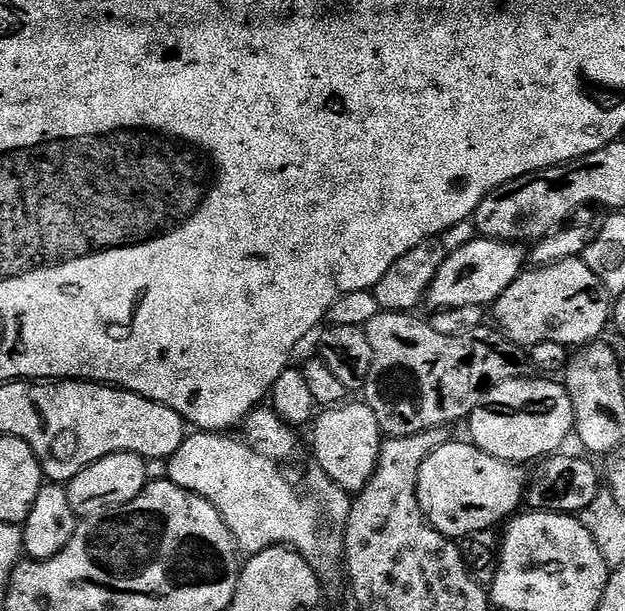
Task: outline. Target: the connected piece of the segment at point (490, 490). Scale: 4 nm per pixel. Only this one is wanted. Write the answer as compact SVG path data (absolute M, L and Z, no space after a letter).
M452 440L440 444L419 470L417 497L421 512L432 528L450 538L496 529L497 523L508 521L522 507L527 496L526 469L495 458L472 442Z

